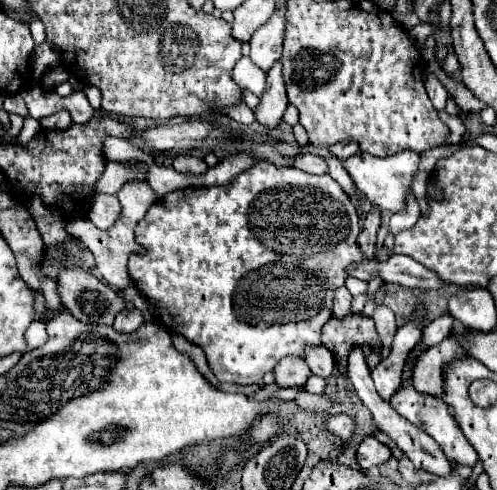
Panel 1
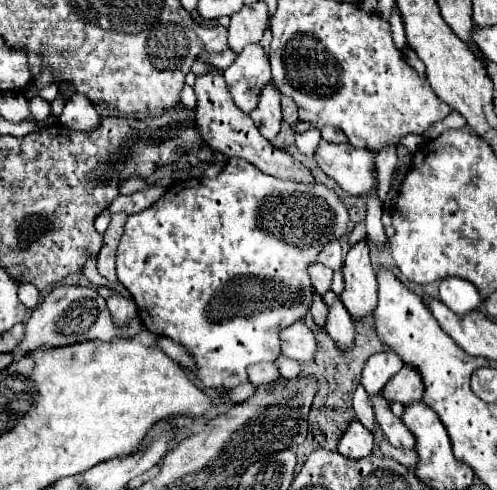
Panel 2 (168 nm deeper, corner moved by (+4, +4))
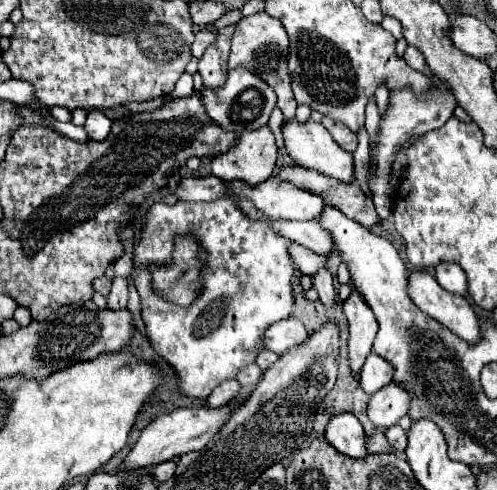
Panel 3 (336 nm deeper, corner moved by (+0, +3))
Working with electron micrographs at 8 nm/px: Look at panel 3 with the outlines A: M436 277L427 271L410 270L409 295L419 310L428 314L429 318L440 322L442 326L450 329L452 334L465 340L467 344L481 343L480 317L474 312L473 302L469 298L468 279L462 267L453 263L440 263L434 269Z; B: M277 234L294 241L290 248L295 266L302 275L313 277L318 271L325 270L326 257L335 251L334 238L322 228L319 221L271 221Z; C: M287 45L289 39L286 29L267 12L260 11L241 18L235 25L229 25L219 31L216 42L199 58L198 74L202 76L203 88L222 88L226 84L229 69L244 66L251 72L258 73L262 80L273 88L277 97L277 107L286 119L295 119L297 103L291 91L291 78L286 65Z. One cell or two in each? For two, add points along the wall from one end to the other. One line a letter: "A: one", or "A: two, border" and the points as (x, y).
A: two, border (435, 277), (435, 280), (451, 294), (468, 298)
B: two, border (294, 243), (300, 243), (325, 257)
C: two, border (235, 25), (230, 37), (230, 51), (227, 59), (229, 68)

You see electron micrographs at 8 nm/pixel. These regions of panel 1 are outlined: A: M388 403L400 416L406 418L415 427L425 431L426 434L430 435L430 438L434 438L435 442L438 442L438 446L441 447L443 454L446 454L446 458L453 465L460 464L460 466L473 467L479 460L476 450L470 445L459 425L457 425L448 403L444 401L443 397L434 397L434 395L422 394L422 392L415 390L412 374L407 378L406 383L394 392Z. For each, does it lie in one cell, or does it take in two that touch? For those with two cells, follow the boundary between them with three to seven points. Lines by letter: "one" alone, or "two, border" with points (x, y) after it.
A: one

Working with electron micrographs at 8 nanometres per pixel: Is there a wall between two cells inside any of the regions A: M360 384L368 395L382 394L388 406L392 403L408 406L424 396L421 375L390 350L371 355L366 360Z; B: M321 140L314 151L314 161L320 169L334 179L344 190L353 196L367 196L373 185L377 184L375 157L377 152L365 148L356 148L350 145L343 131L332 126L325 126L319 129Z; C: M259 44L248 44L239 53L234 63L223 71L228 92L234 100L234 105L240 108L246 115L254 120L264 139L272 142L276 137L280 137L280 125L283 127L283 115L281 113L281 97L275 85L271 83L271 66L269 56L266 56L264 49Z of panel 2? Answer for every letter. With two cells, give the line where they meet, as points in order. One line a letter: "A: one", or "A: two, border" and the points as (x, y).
A: two, border (405, 364), (382, 387), (381, 393)
B: two, border (321, 139), (324, 138), (327, 141), (339, 143), (349, 142)
C: two, border (269, 82), (261, 89), (257, 104), (249, 114)

